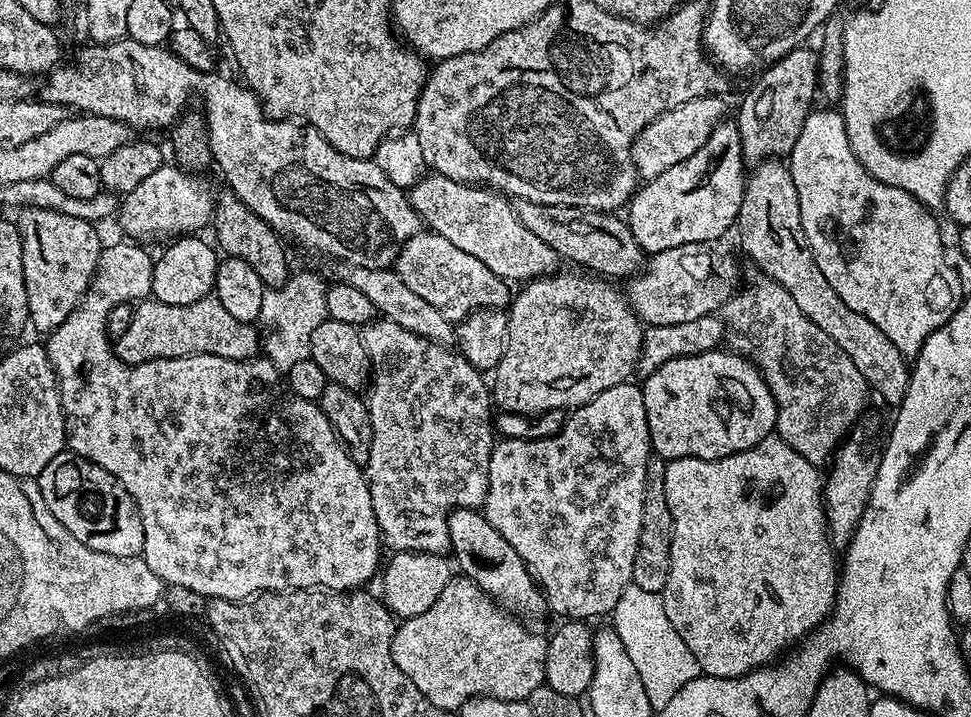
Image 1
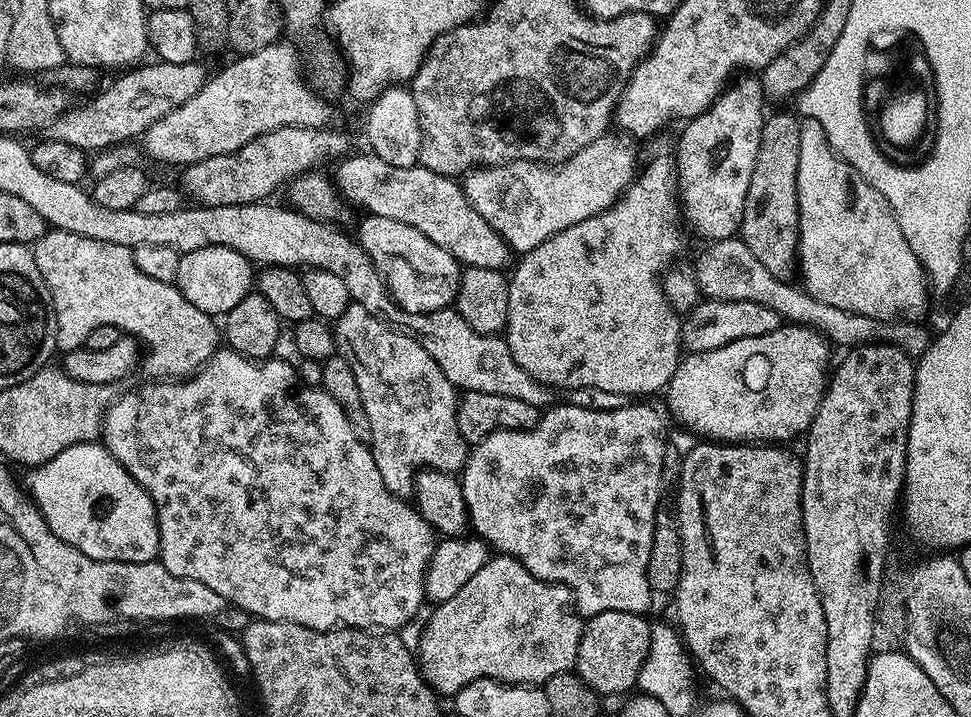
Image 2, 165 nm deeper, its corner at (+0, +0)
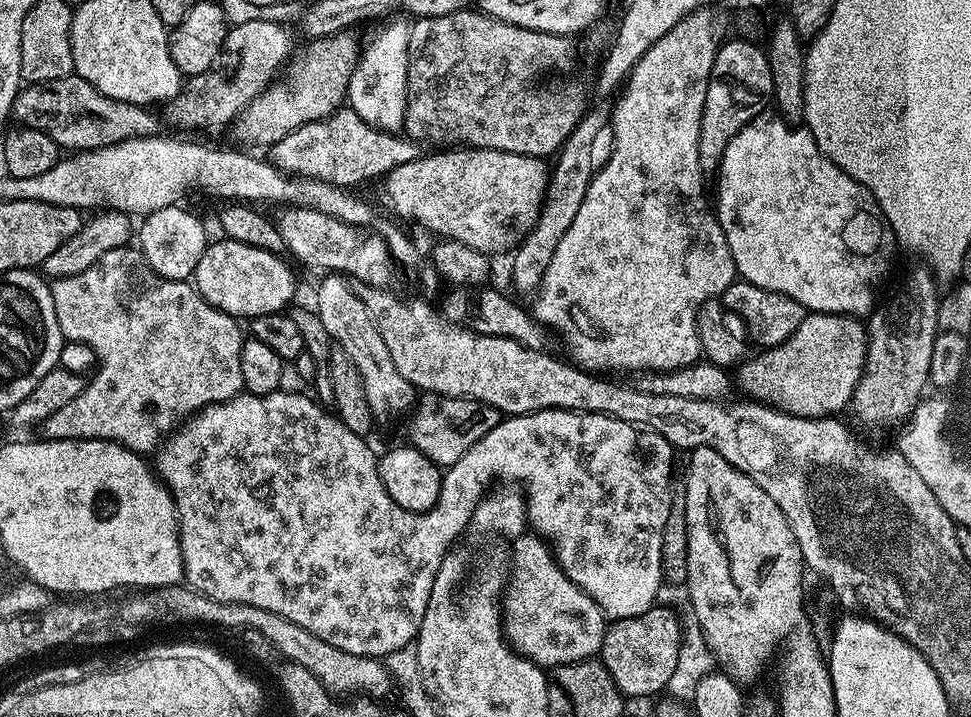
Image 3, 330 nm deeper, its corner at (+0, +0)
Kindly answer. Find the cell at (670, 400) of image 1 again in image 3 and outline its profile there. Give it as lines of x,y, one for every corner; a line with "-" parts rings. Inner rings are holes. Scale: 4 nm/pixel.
814,312
805,315
802,326
798,326
798,330
794,330
794,334
786,338
786,342
757,351
756,357
753,355
745,359
744,363
739,365
734,380
738,388
748,395
745,397
779,408
782,412
789,412
791,416
835,417
843,408
845,411
852,401
852,394
864,372
867,345
868,334
865,325
857,317

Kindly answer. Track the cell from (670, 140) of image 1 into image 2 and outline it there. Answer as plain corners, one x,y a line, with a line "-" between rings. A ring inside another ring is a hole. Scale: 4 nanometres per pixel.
612,134
600,136
590,146
578,150
570,159
560,164
540,164
536,160
509,160
502,164
472,169
462,180
464,196
474,211
482,216
492,229
508,244
513,253
523,254
534,250
546,238
604,212
620,199
636,179
636,148
631,139
615,140

